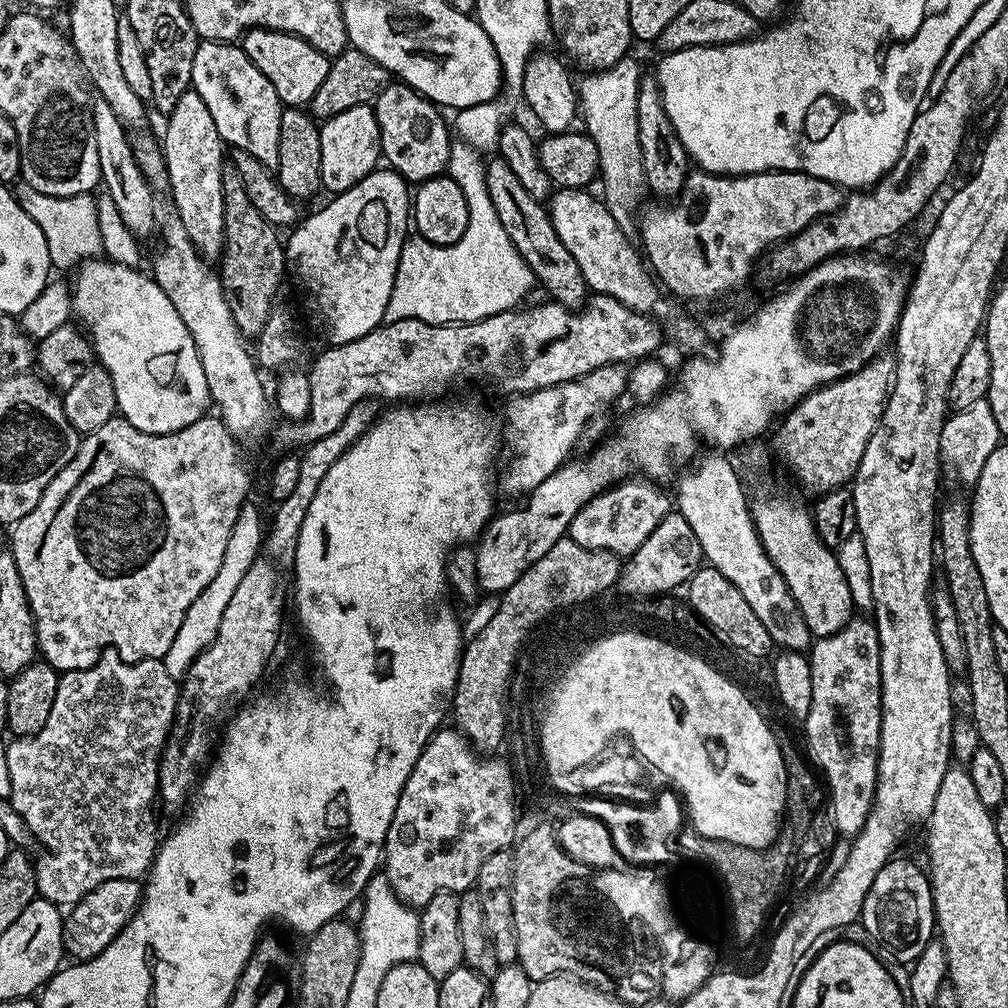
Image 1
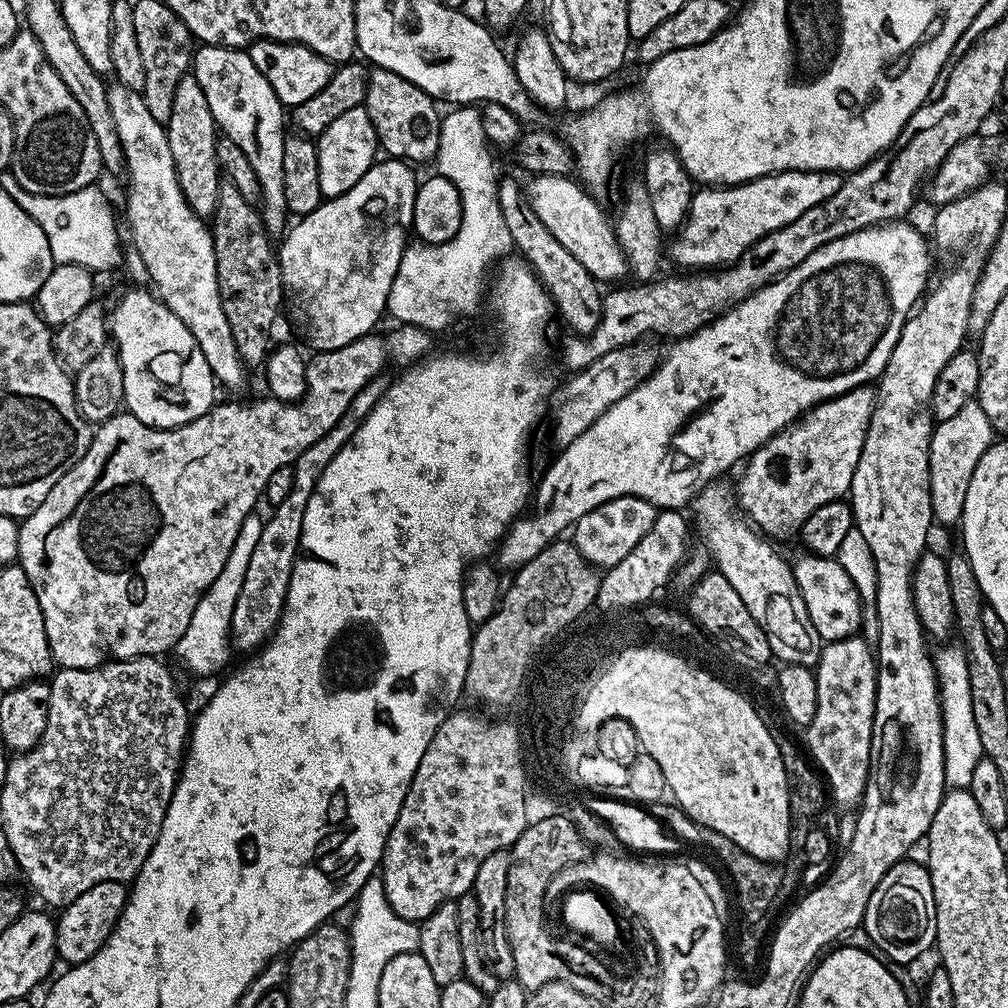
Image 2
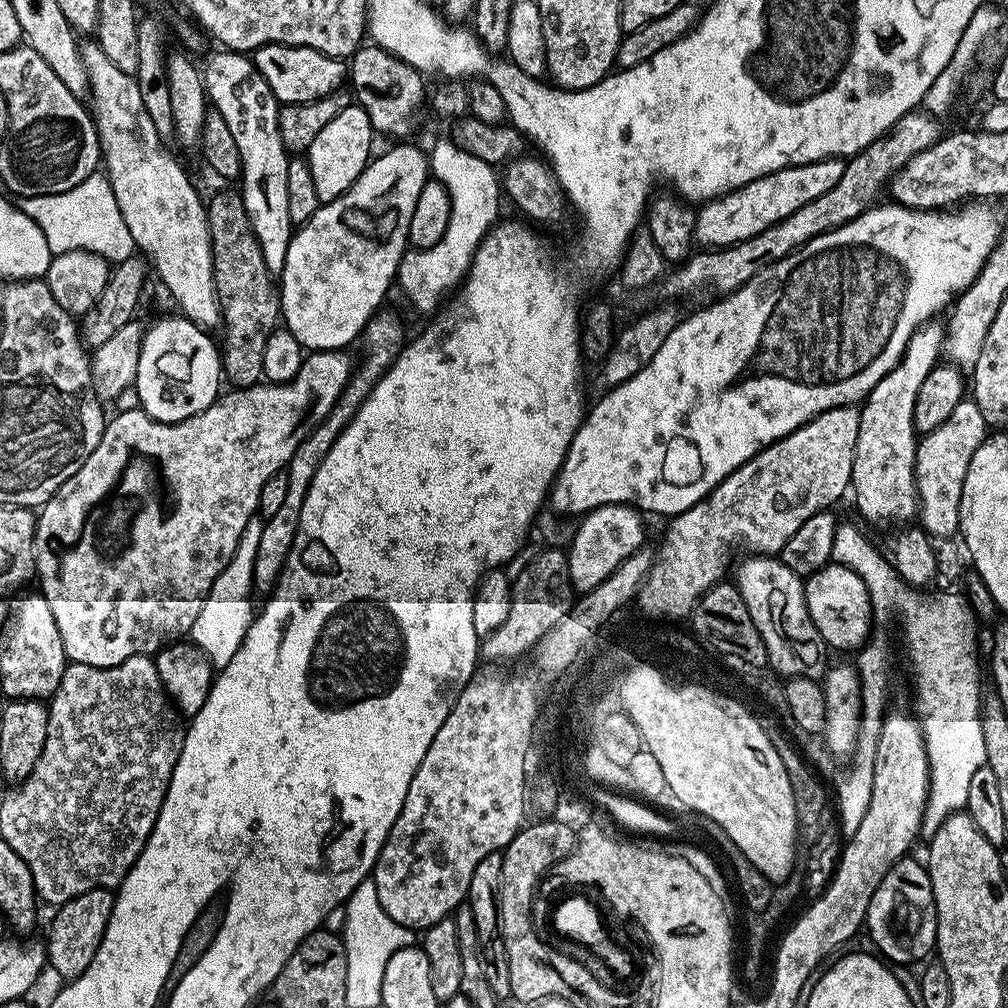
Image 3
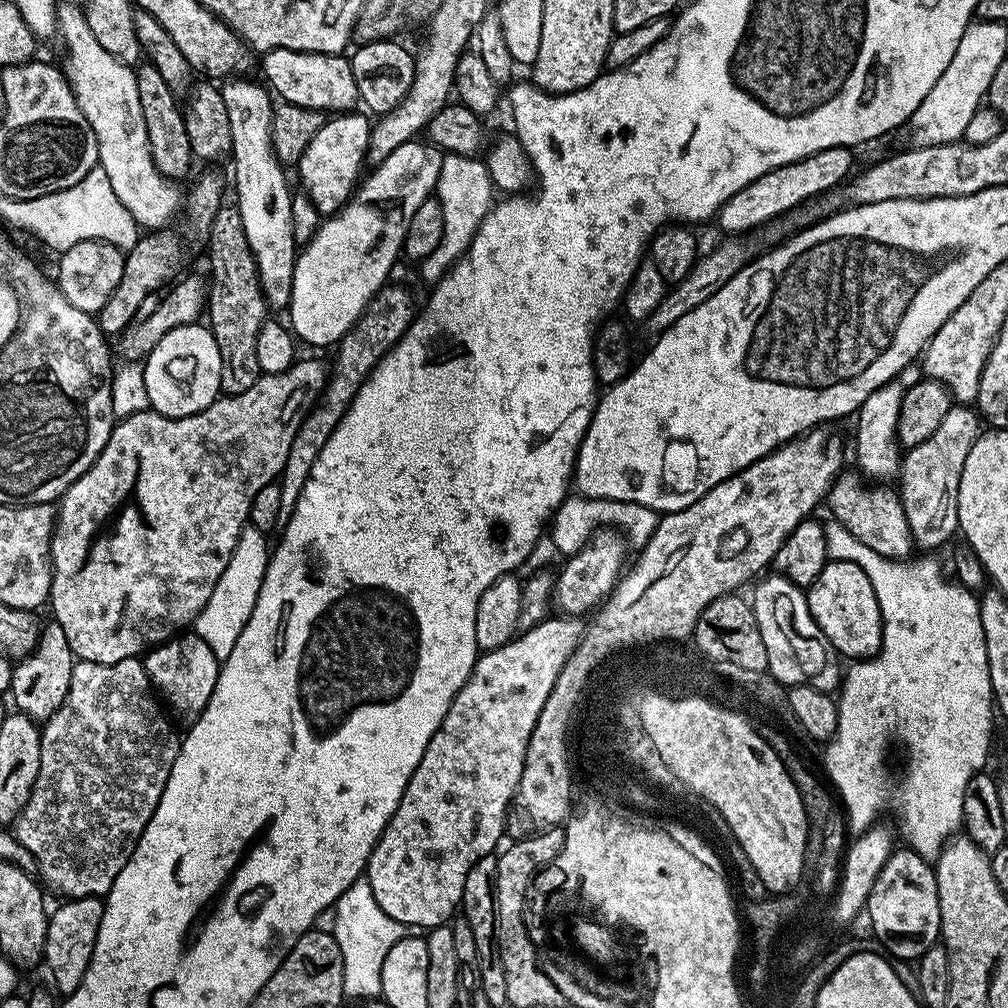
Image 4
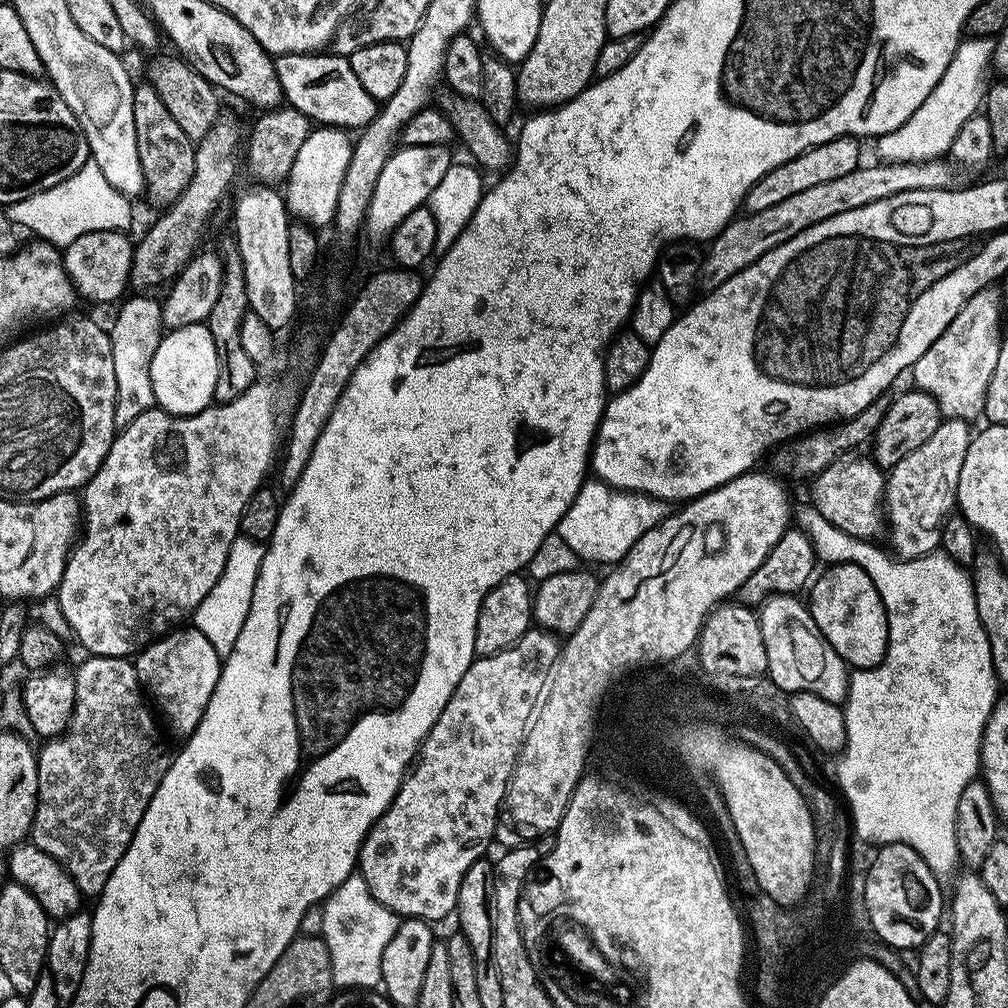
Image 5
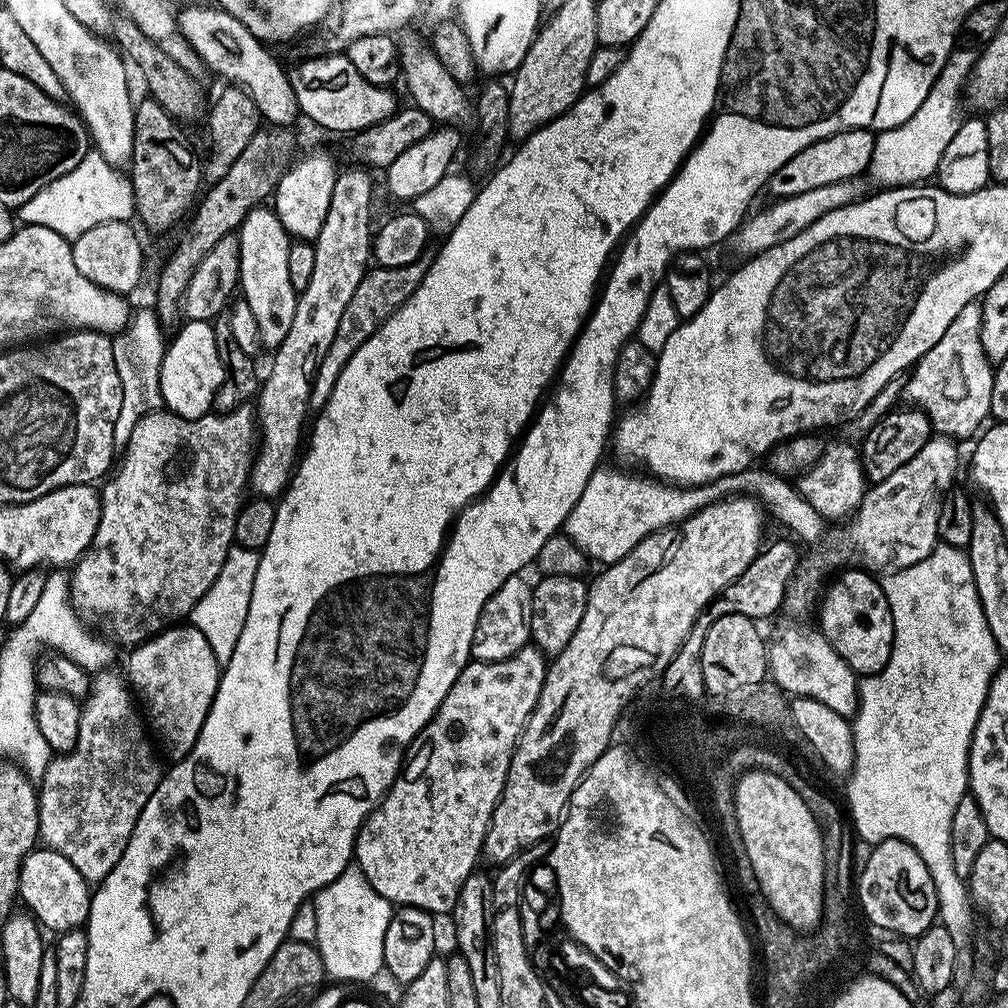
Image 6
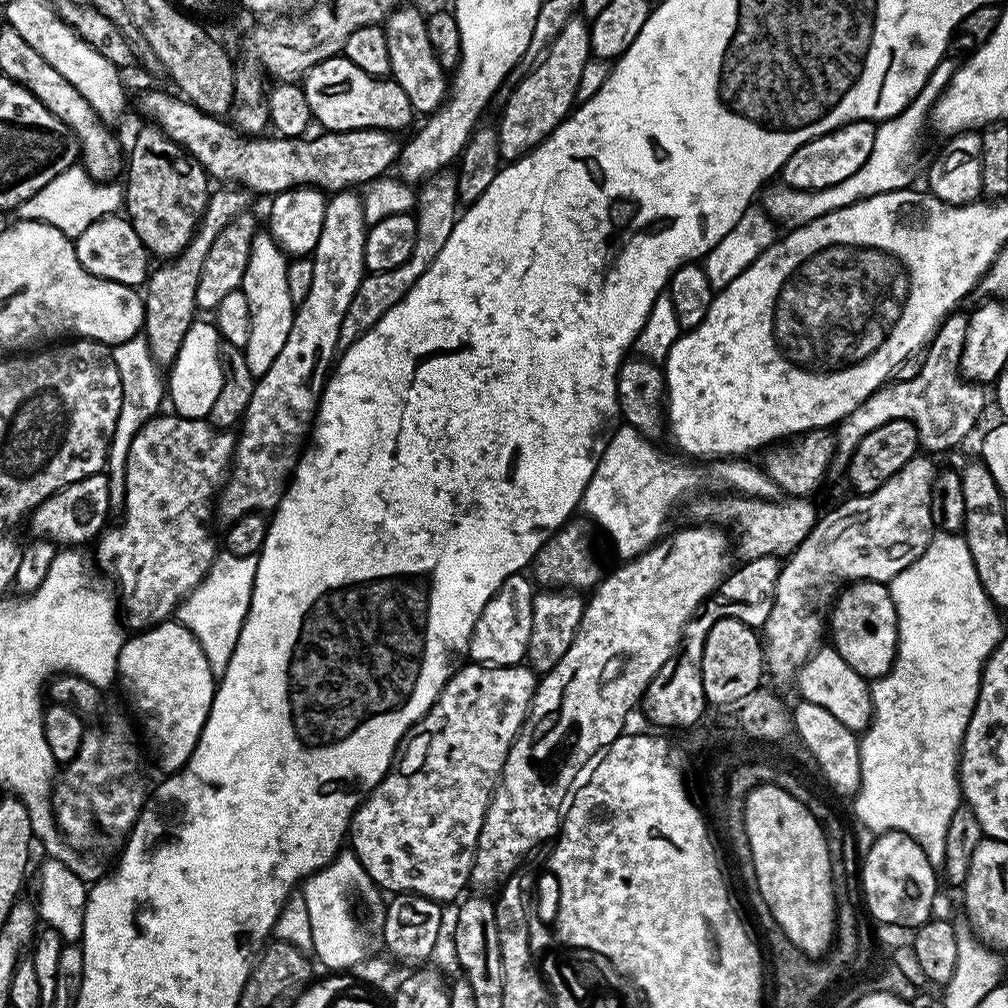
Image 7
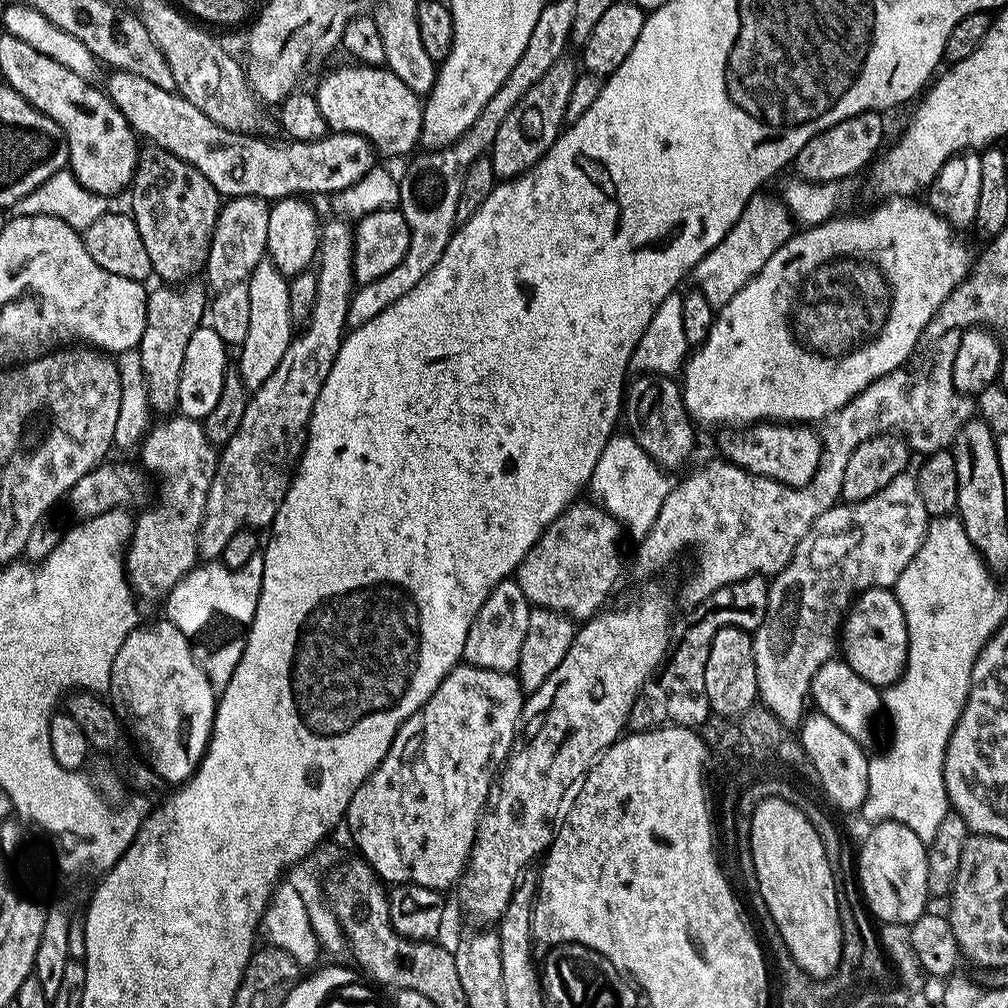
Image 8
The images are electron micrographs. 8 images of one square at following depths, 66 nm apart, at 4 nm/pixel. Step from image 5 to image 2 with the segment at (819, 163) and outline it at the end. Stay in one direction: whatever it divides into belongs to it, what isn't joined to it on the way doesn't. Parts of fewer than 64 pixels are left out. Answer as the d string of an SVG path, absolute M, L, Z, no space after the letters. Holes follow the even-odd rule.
M775 172L757 180L731 186L704 186L693 195L684 227L670 244L670 256L684 270L716 270L742 258L751 244L766 234L802 218L810 206L826 202L838 190L839 172Z

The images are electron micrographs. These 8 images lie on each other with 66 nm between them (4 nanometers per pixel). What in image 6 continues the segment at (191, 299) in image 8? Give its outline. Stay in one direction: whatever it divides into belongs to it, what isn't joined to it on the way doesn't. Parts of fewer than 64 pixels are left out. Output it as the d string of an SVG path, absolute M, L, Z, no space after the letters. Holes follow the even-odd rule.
M275 126L261 127L260 131L254 134L254 138L250 138L250 146L246 146L246 150L238 154L238 162L234 162L234 166L226 170L226 178L211 185L203 193L190 214L184 237L177 242L176 249L169 254L168 261L165 262L164 269L156 280L154 309L161 325L168 326L176 319L181 319L181 304L187 286L190 285L191 275L198 269L198 264L206 254L209 254L222 238L233 235L250 210L261 207L267 201L264 199L267 196L269 199L275 193L276 183L284 177L293 159L290 133L291 131L281 130Z

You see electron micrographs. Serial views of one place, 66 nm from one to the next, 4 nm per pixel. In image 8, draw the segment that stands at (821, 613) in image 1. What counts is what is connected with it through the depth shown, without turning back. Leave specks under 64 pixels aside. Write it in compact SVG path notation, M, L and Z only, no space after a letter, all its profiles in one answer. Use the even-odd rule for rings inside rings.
M867 588L852 601L842 625L842 658L866 682L883 690L904 672L908 661L908 631L895 591Z

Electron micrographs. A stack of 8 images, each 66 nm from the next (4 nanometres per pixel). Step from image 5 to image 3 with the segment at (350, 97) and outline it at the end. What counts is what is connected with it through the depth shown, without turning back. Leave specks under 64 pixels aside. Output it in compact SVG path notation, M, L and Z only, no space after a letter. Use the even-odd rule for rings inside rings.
M264 44L256 49L254 53L254 63L256 71L266 78L270 90L275 94L277 101L281 105L295 104L297 106L307 106L314 100L323 100L326 96L331 96L337 91L340 83L346 80L346 64L343 59L335 56L327 56L313 48L291 48L288 44Z

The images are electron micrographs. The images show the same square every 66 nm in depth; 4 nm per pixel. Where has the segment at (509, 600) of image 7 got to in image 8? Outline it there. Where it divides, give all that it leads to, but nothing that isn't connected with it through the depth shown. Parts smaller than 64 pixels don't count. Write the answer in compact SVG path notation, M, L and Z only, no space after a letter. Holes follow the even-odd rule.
M515 578L498 582L498 586L494 586L494 590L478 610L470 626L470 634L466 634L463 659L476 668L515 673L531 613L532 608L526 594L522 594L522 586L518 586Z

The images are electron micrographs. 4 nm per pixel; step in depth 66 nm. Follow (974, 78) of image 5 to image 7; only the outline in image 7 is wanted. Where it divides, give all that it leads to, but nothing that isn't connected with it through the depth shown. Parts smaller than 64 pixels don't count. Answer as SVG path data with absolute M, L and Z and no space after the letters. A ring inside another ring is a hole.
M945 58L934 68L925 86L918 95L908 104L906 110L898 113L894 118L881 121L874 136L873 149L870 152L866 163L855 174L850 174L843 182L835 186L819 188L818 191L800 191L790 187L783 182L770 182L761 189L758 202L773 221L779 225L786 225L787 229L800 228L802 225L816 221L836 209L845 208L848 205L856 204L867 197L874 197L880 193L892 192L894 189L904 189L913 185L912 181L916 176L916 158L914 148L918 134L924 124L927 125L931 108L936 104L937 98L944 92L945 86L950 78L956 73L957 61L952 58Z

